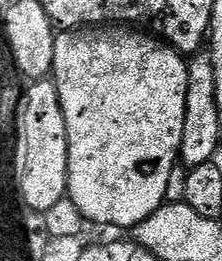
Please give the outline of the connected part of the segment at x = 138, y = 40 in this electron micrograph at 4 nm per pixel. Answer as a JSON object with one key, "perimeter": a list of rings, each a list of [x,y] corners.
{"perimeter":[[[70,28],[59,33],[54,40],[56,56],[52,80],[58,85],[60,104],[64,108],[64,124],[68,128],[68,198],[87,223],[99,222],[102,226],[127,226],[133,228],[165,203],[168,178],[179,161],[180,136],[184,132],[184,100],[188,96],[188,62],[173,46],[138,28]]]}

